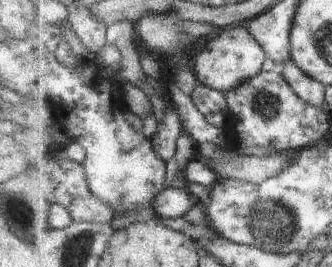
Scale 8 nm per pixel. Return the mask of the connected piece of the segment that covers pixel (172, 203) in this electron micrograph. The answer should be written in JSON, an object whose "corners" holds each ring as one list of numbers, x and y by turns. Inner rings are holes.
{"corners":[[169,188,155,198,152,207,163,219,181,218,196,202,197,199,186,188]]}

